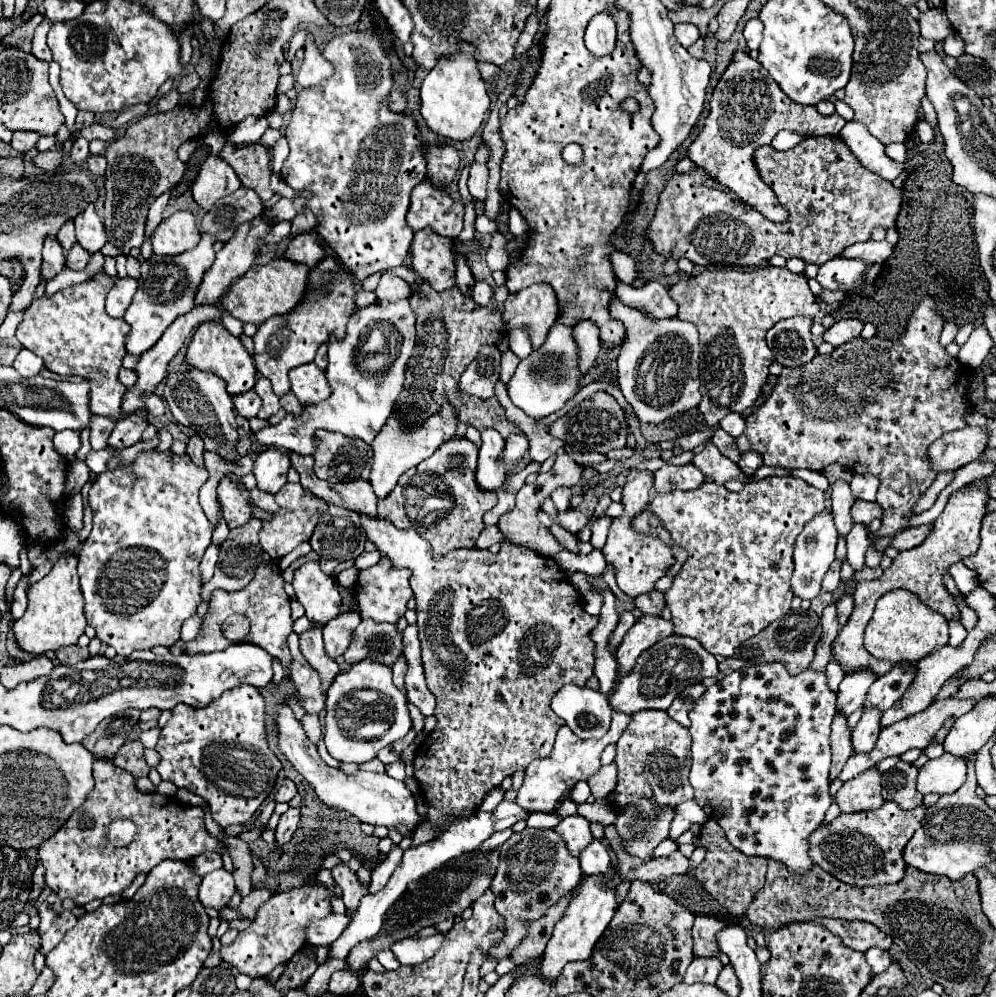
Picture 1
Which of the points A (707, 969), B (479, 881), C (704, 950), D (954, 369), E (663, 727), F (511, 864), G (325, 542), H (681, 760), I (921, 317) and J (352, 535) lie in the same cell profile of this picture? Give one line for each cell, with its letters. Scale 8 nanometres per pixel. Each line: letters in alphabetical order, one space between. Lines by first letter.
A
B
C
D I
E H
F
G J

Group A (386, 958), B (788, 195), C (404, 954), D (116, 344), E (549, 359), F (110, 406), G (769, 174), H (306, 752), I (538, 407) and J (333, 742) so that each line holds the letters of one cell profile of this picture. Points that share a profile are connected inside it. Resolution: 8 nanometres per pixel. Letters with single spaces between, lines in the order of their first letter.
A
B G
C
D F
E I
H
J

